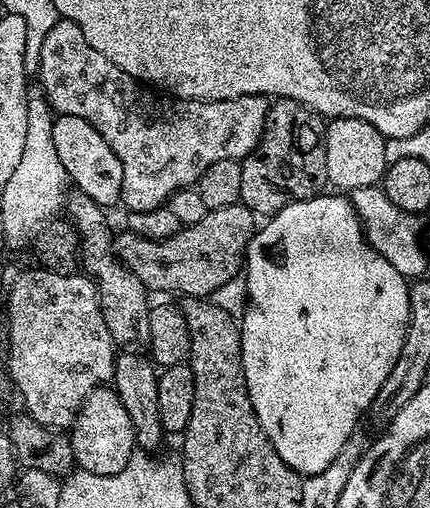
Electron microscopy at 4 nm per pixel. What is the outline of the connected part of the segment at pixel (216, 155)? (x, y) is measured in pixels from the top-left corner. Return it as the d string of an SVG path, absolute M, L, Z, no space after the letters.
M63 18L57 19L54 30L50 30L42 41L38 79L39 91L44 93L53 113L86 118L86 122L90 122L90 126L94 126L94 130L98 130L98 134L110 142L110 150L114 150L114 154L118 154L118 162L122 162L120 198L128 212L165 207L175 192L193 187L202 174L214 166L214 162L243 161L256 149L260 135L264 132L269 106L269 101L263 96L239 96L229 100L181 100L161 94L114 66L106 54L98 54L98 50L86 42L86 34L82 34L74 22Z

